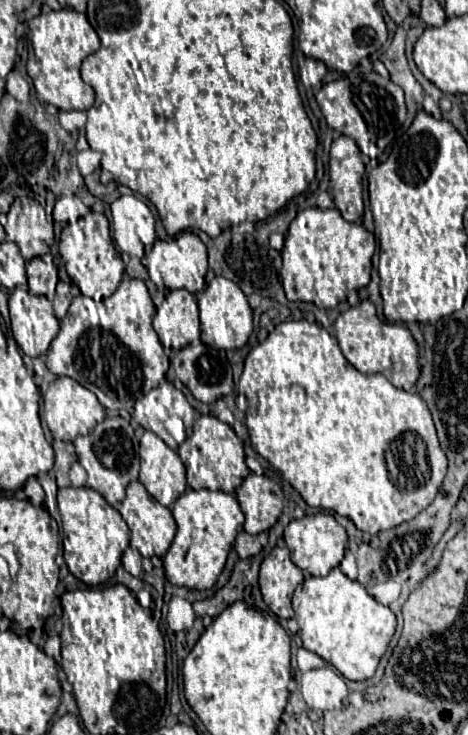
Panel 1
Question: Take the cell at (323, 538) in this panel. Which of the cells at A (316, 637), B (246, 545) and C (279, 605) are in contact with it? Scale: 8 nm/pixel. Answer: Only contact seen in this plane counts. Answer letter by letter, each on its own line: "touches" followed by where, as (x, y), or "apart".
A: touches (323, 575)
B: apart
C: touches (291, 558)

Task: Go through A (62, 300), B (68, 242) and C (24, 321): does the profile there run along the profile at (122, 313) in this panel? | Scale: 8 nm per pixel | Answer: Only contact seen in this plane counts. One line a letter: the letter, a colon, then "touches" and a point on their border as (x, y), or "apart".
A: touches (68, 309)
B: touches (103, 297)
C: touches (54, 338)

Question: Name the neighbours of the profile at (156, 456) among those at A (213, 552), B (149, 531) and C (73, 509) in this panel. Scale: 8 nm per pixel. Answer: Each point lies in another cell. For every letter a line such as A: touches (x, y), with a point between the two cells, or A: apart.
A: touches (178, 498)
B: touches (151, 495)
C: apart

